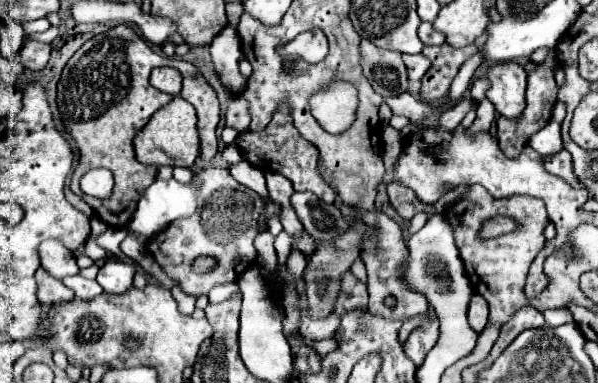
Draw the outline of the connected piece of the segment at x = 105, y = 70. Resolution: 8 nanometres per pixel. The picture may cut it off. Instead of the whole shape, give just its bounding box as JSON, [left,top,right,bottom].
[57,24,219,228]

